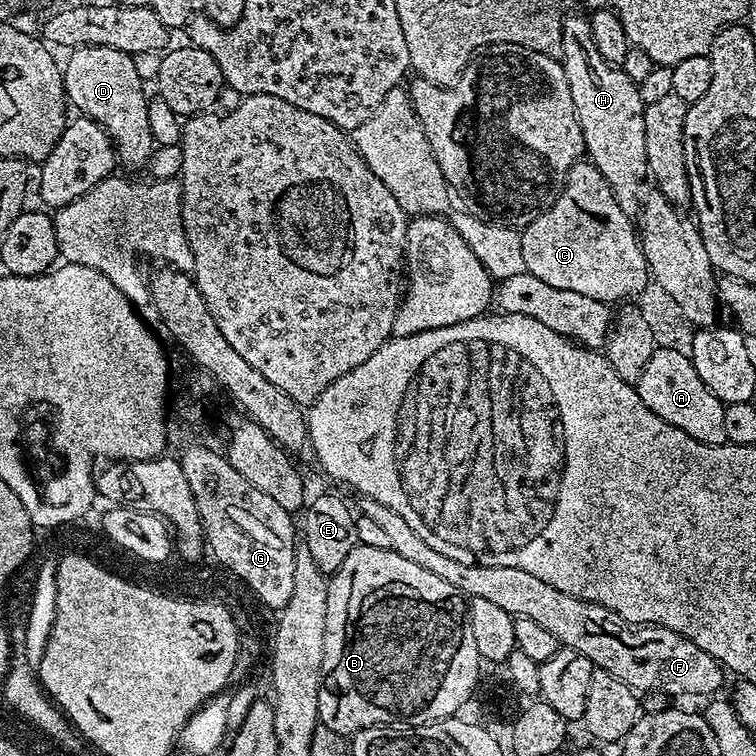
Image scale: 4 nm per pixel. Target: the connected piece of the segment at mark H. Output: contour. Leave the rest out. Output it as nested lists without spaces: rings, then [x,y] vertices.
[[[587,19],[563,21],[564,33],[560,39],[558,59],[560,65],[566,70],[566,83],[570,86],[570,98],[574,100],[574,114],[578,118],[578,126],[582,130],[584,139],[584,151],[587,159],[606,178],[618,206],[629,218],[637,215],[642,204],[642,191],[640,183],[648,176],[648,163],[646,162],[646,118],[644,117],[645,104],[640,97],[637,84],[619,67],[607,64],[598,54],[598,48],[594,46],[592,31]]]

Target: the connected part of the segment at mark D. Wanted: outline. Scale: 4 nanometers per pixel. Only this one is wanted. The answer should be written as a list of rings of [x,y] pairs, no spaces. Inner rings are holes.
[[[110,46],[73,48],[67,56],[68,61],[62,64],[67,103],[80,108],[76,110],[104,130],[121,165],[145,167],[152,159],[154,141],[146,119],[149,97],[144,96],[145,85],[138,78],[138,70],[134,70],[136,57]]]

